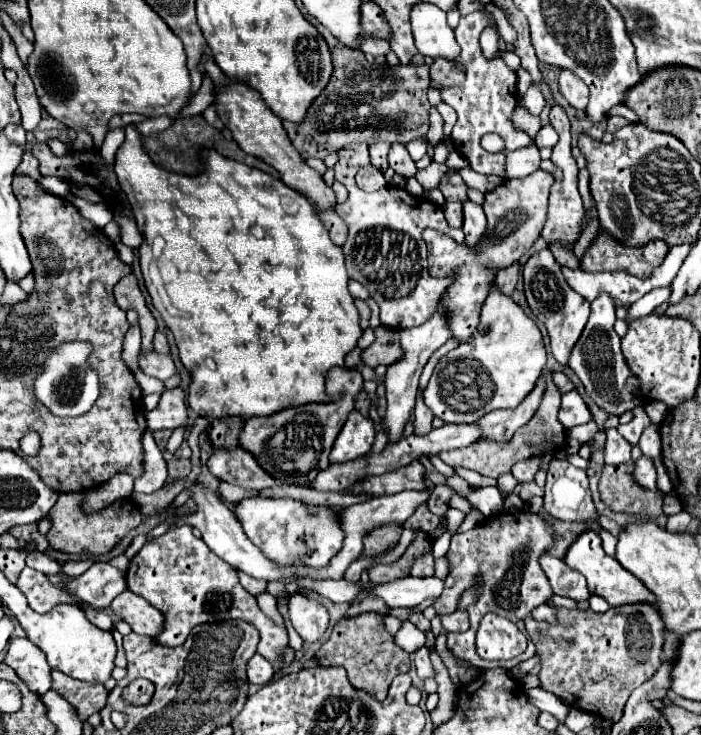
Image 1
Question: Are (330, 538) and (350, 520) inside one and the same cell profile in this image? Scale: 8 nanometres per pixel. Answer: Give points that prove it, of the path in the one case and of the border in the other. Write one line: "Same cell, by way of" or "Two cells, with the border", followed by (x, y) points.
Two cells, with the border (298, 561), (302, 561), (303, 565), (320, 569), (321, 567), (328, 566), (329, 561), (341, 550), (344, 533), (336, 516), (336, 512), (339, 509)

